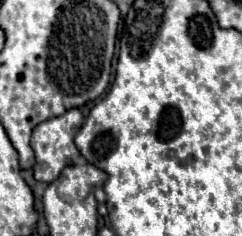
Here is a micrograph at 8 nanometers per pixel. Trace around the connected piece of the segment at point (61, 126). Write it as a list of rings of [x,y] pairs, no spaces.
[[[78,108],[66,110],[62,116],[50,118],[42,124],[38,124],[32,132],[32,148],[36,152],[36,166],[34,166],[34,178],[38,182],[52,182],[60,176],[62,168],[72,166],[72,164],[84,164],[84,158],[80,156],[76,144],[74,144],[74,136],[80,130],[80,126],[84,124],[84,116]]]

